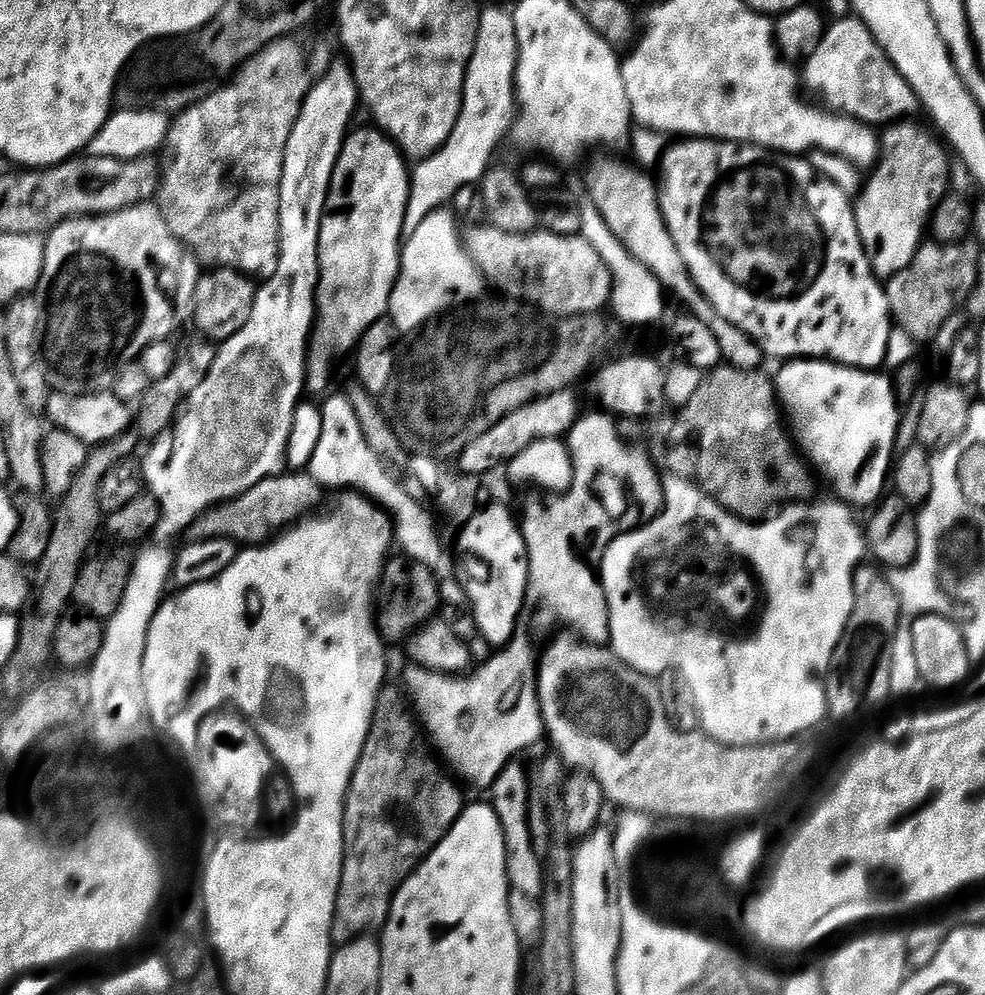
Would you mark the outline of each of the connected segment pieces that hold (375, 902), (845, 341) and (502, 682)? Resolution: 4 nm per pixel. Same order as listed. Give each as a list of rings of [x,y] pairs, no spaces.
[[[385,687],[376,699],[376,719],[372,722],[372,733],[358,760],[356,773],[352,775],[352,785],[348,788],[348,799],[344,802],[344,872],[337,894],[336,917],[332,920],[332,939],[337,945],[348,944],[359,936],[383,929],[384,923],[388,921],[388,911],[392,909],[392,897],[400,885],[444,839],[452,823],[466,807],[466,799],[460,793],[461,785],[420,749],[416,741],[417,721],[401,689],[396,688]]]
[[[684,138],[676,145],[669,147],[662,153],[658,160],[658,167],[660,166],[660,172],[663,175],[658,182],[659,194],[660,194],[660,210],[662,212],[663,220],[678,248],[680,256],[685,260],[685,264],[692,274],[693,280],[701,284],[701,289],[707,300],[713,304],[714,308],[718,311],[719,315],[726,321],[730,322],[738,329],[742,329],[749,337],[751,337],[758,345],[760,345],[765,355],[772,355],[777,360],[789,360],[789,359],[828,359],[832,363],[844,364],[848,367],[862,368],[865,370],[876,370],[881,367],[888,359],[888,347],[890,346],[890,334],[894,330],[894,317],[892,315],[892,301],[886,288],[883,288],[881,281],[878,279],[875,272],[872,271],[872,264],[868,260],[868,255],[864,249],[864,243],[860,237],[861,221],[856,220],[856,212],[852,209],[852,204],[848,201],[848,196],[839,188],[836,184],[841,184],[844,188],[852,188],[856,184],[856,175],[858,175],[857,169],[853,165],[843,161],[838,156],[830,156],[827,152],[817,151],[815,155],[811,157],[812,164],[821,172],[824,176],[829,176],[832,180],[827,180],[824,176],[819,176],[810,165],[807,164],[807,159],[801,158],[796,154],[785,154],[783,152],[773,152],[770,148],[760,148],[756,144],[738,144],[734,140],[710,140],[707,138]]]
[[[508,646],[491,654],[493,656],[485,664],[477,663],[467,674],[432,672],[429,668],[408,666],[404,672],[404,684],[402,683],[403,691],[410,701],[411,711],[419,727],[423,731],[424,728],[428,731],[433,746],[444,755],[443,763],[465,785],[477,784],[484,790],[491,789],[498,774],[502,774],[506,765],[513,763],[514,756],[508,752],[500,752],[503,748],[516,748],[527,740],[536,744],[539,740],[543,741],[546,736],[544,720],[540,716],[540,700],[535,691],[530,690],[530,676],[528,680],[530,664],[521,660],[518,652],[512,652]]]

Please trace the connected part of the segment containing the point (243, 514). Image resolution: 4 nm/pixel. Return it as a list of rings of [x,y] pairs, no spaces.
[[[310,474],[288,475],[268,476],[233,500],[226,500],[204,512],[194,523],[188,525],[187,539],[192,542],[234,540],[240,546],[255,546],[273,539],[285,528],[295,525],[309,511],[307,508],[319,498],[320,492],[322,493],[321,485]]]

